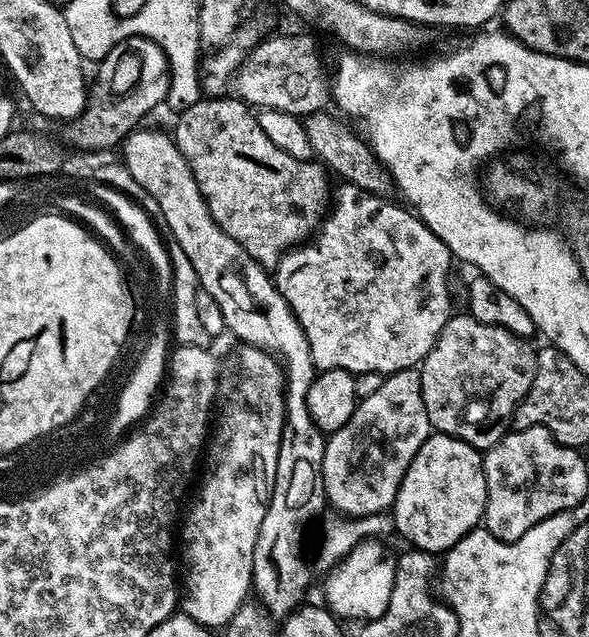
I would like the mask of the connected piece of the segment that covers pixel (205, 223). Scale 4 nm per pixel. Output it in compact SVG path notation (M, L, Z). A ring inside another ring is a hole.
M136 128L122 139L121 163L145 191L149 192L157 202L158 217L167 221L166 233L185 248L185 256L189 256L189 264L193 264L193 272L197 272L197 280L202 290L209 292L213 300L217 300L217 308L221 308L221 316L225 320L227 330L235 333L240 343L258 346L268 352L274 352L285 371L285 424L281 432L281 448L277 456L277 472L275 487L271 490L271 503L267 505L265 520L261 520L259 534L253 539L251 548L251 584L258 601L268 611L272 619L282 620L294 610L304 605L303 593L311 586L311 562L307 559L307 533L315 522L315 517L328 505L327 488L323 481L324 456L327 451L325 435L317 424L313 424L313 416L307 407L309 384L313 384L317 367L313 360L313 352L309 352L309 340L305 340L305 332L297 320L297 316L289 308L285 296L281 296L279 287L275 285L272 275L233 236L225 233L215 223L209 212L207 202L201 196L201 188L197 188L197 180L181 152L177 148L174 137L170 133L162 134L159 130L142 130Z

